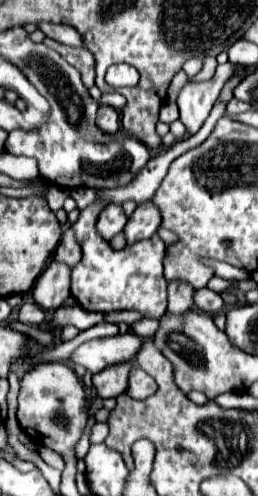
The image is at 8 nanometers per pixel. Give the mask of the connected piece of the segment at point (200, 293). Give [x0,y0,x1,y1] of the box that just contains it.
[195,289,227,315]

